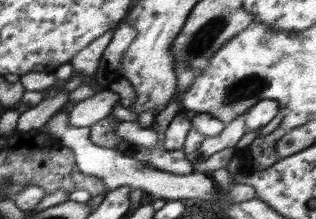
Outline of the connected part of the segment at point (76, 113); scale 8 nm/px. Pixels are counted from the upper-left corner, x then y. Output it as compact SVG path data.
M105 89L102 93L93 94L83 99L71 109L67 123L73 127L90 127L93 123L111 115L113 106L119 104L122 97Z

